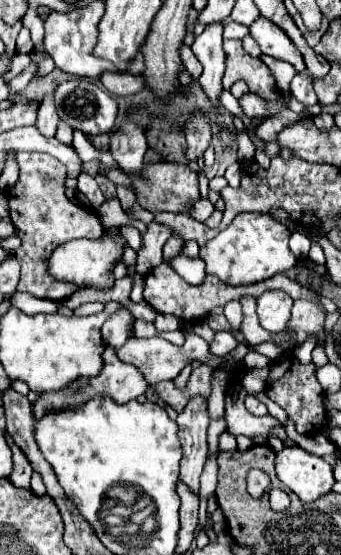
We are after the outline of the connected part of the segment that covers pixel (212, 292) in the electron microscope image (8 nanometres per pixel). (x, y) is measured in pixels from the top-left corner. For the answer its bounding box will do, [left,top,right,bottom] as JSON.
[148,264,316,322]

